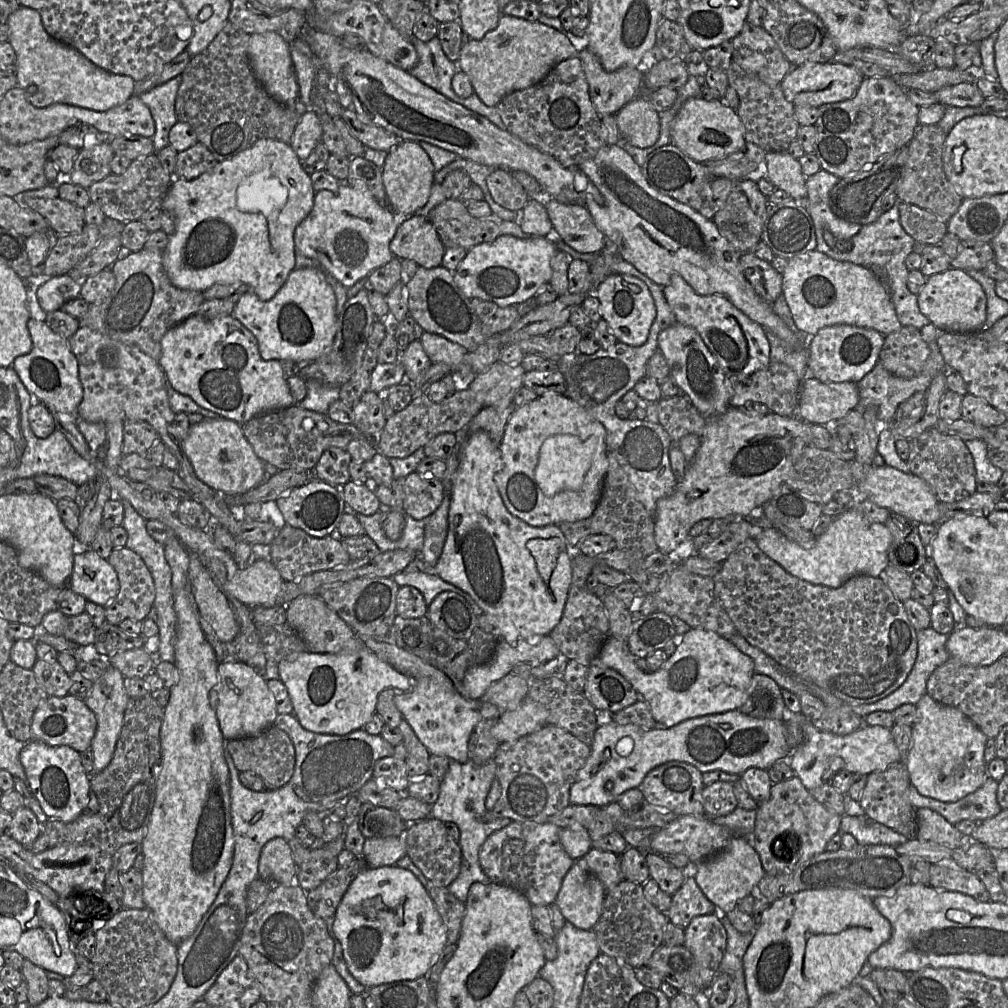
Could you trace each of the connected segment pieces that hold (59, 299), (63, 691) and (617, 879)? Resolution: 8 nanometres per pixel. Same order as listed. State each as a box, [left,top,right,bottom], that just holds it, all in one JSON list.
[[37,275,81,313],[32,659,71,696],[584,848,624,891]]

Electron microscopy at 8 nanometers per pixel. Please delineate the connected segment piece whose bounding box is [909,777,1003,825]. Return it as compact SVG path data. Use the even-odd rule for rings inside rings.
M987 777L980 788L959 801L942 802L923 796L911 785L909 799L916 809L929 808L955 825L963 820L981 822L1001 812L1003 809L997 801L997 789L998 782Z

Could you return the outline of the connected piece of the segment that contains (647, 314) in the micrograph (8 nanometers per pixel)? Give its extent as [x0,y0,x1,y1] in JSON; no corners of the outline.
[595,274,656,347]

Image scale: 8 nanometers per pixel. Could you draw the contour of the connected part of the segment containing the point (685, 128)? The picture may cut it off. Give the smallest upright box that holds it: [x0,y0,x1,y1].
[671,99,745,164]

